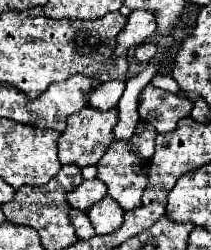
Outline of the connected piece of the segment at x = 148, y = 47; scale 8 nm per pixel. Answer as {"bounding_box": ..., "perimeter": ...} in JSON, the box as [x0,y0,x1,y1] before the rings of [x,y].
{"bounding_box":[135,41,157,63],"perimeter":[[[147,41],[135,49],[135,59],[141,63],[149,63],[155,55],[157,55],[157,47],[151,41]]]}

